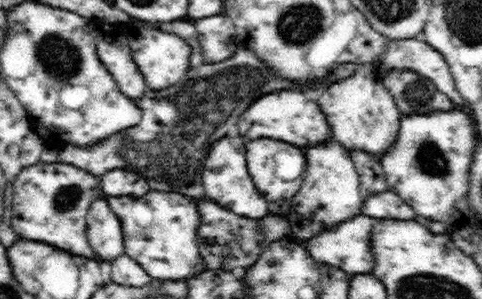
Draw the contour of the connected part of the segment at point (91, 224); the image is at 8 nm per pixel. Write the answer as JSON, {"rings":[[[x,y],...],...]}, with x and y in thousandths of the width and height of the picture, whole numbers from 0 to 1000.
{"rings":[[[218,662],[189,682],[180,736],[185,819],[212,880],[228,880],[257,849],[253,746]]]}

